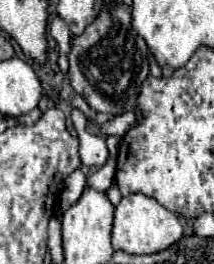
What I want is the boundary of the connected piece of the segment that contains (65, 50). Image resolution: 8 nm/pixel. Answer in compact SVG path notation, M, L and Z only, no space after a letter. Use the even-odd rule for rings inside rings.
M55 18L55 20L51 22L51 36L53 36L53 38L57 40L57 44L59 44L59 60L57 60L57 64L59 64L61 72L67 76L67 72L69 72L67 54L69 54L69 40L71 40L71 36L69 36L67 24L65 24L61 18Z

